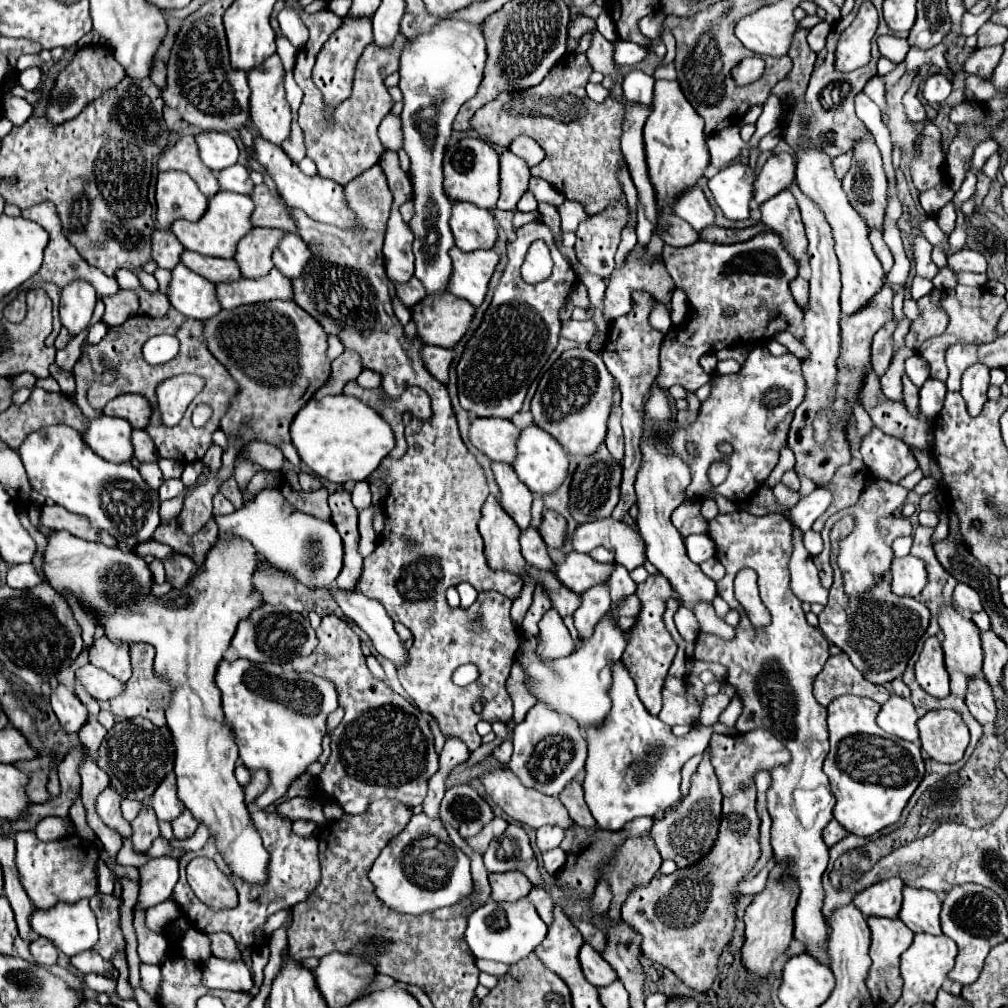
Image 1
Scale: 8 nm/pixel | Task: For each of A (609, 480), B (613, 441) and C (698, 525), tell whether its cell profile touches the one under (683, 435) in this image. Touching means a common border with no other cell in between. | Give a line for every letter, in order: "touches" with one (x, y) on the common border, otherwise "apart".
A: apart
B: apart
C: touches (693, 500)

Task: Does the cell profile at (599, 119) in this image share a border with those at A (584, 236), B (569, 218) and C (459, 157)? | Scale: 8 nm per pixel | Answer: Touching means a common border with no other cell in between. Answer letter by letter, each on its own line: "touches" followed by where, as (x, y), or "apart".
A: touches (606, 207)
B: touches (580, 204)
C: touches (484, 140)

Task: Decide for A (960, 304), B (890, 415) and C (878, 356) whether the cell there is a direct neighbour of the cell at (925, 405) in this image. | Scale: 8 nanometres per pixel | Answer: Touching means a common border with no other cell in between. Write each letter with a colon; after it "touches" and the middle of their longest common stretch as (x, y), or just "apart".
A: touches (937, 379)
B: touches (925, 420)
C: apart

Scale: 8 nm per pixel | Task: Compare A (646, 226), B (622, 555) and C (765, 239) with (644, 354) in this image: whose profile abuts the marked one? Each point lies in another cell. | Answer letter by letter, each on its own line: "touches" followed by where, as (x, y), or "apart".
A: apart
B: touches (623, 522)
C: touches (659, 358)

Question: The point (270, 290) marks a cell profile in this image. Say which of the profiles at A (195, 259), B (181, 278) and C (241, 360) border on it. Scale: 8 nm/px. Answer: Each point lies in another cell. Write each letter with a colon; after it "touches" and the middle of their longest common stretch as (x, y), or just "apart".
A: touches (228, 281)
B: touches (216, 297)
C: touches (256, 302)

